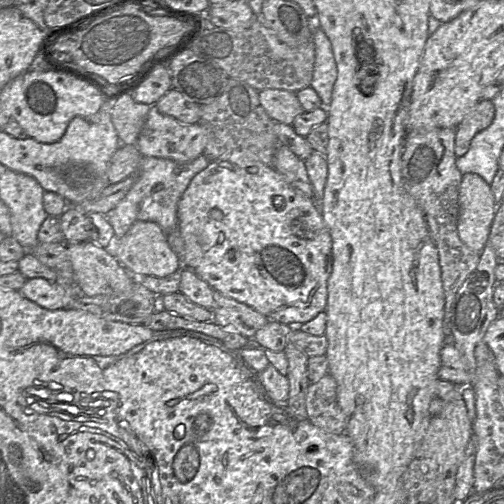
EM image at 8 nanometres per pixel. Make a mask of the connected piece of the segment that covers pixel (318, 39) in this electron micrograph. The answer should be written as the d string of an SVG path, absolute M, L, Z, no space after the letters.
M318 26L314 29L315 62L310 87L321 100L321 107L328 107L337 79L337 66L332 45L325 32Z

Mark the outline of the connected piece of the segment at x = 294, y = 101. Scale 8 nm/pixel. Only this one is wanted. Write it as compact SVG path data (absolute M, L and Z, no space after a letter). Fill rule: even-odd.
M261 90L259 101L274 122L292 125L296 116L304 112L296 93L288 90Z

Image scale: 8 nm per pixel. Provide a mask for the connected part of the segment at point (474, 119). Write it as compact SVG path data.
M481 99L456 128L455 155L463 156L474 136L486 129L493 121L495 108L491 100Z

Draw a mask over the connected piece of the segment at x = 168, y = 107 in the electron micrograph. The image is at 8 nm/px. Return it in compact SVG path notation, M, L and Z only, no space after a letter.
M175 89L168 90L154 105L164 115L184 124L195 124L201 118L201 106Z

